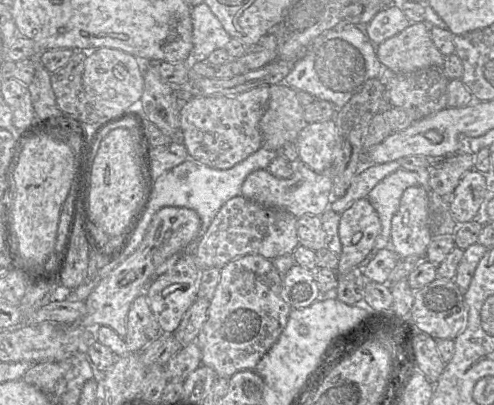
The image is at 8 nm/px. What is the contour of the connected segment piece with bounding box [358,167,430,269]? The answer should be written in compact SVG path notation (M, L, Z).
M400 167L371 190L367 199L379 216L381 232L376 238L373 249L358 267L365 268L379 250L390 246L392 218L399 209L404 191L411 186L427 188L429 177L429 169L411 171Z

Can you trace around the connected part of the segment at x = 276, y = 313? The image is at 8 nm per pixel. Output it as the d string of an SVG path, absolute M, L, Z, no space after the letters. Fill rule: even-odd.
M245 255L221 269L220 281L208 309L208 317L196 342L202 351L202 364L212 368L218 377L230 378L238 371L255 369L263 355L284 330L291 306L282 298L283 276L272 260L261 255Z

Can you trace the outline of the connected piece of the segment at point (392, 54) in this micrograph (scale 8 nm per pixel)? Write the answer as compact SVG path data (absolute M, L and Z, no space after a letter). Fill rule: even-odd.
M412 22L399 34L376 45L376 55L383 67L394 73L442 68L446 58L434 44L426 22Z

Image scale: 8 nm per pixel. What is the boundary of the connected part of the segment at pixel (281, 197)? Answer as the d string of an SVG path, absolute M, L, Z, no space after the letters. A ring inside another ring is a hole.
M298 160L293 163L293 174L287 179L273 176L268 169L253 171L243 182L241 193L262 206L282 209L299 218L305 214L320 216L332 202L332 187L331 174L317 173Z

